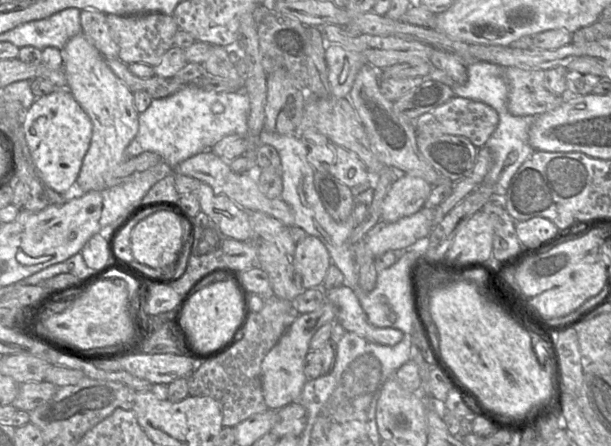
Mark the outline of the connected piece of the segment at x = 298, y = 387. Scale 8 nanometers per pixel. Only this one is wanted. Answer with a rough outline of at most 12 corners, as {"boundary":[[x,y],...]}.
{"boundary":[[326,301],[300,314],[261,364],[270,410],[295,402],[307,381],[314,333],[335,322]]}

